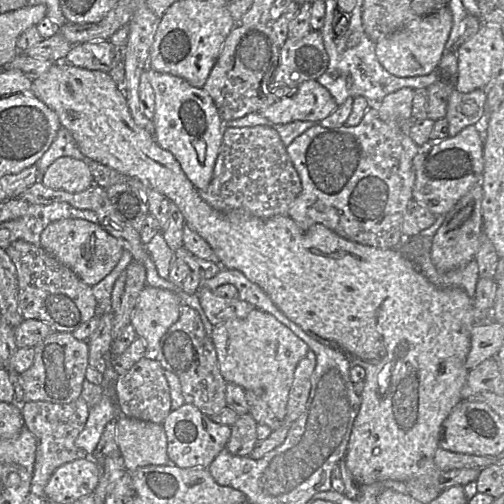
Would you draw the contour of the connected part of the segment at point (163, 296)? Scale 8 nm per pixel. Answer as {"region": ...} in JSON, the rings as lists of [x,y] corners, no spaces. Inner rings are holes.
{"region":[[[146,286],[140,293],[130,324],[145,341],[146,357],[154,359],[161,338],[181,315],[180,291]]]}

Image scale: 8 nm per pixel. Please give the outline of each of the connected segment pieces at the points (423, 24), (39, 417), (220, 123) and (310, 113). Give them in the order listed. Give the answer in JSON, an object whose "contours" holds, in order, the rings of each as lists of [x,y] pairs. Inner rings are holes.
{"contours":[[[[447,7],[413,20],[402,29],[375,43],[375,53],[380,64],[397,77],[425,76],[437,72],[446,52],[446,42],[452,28],[452,15]]],[[[81,397],[66,404],[32,401],[20,405],[24,426],[33,433],[37,440],[35,466],[31,480],[31,491],[35,495],[45,498],[45,486],[60,466],[89,457],[87,452],[75,445],[75,441],[85,428],[90,409],[91,407]]],[[[153,69],[145,71],[155,94],[152,121],[154,139],[178,161],[188,180],[198,189],[208,187],[220,151],[226,125],[211,96],[202,88],[191,86],[184,79]]],[[[317,80],[301,83],[293,94],[279,98],[269,107],[259,111],[273,126],[296,121],[321,122],[338,104],[330,92]]]]}

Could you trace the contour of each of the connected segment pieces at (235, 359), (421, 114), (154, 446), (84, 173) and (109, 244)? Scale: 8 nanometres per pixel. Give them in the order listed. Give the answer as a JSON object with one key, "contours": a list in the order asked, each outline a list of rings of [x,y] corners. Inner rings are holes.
{"contours":[[[[252,310],[246,318],[231,319],[211,331],[220,372],[227,383],[254,392],[280,420],[286,418],[287,402],[299,362],[309,353],[309,346],[273,315]]],[[[439,78],[435,83],[426,88],[414,90],[412,119],[437,121],[445,118],[447,99],[452,89],[452,83]]],[[[125,416],[117,417],[115,440],[128,473],[151,465],[172,465],[162,424]]],[[[72,157],[56,159],[42,175],[40,183],[69,193],[82,192],[94,185],[88,165]]],[[[62,219],[50,223],[40,235],[39,246],[91,287],[113,270],[124,252],[120,242],[100,224],[83,219]]]]}

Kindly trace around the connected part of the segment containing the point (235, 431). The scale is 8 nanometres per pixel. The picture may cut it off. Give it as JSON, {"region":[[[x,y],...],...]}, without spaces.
{"region":[[[250,413],[240,416],[231,426],[231,436],[226,444],[226,449],[236,456],[247,456],[256,446],[258,423]]]}

